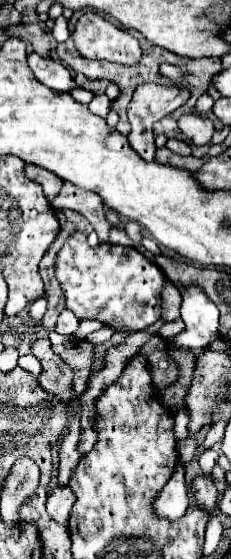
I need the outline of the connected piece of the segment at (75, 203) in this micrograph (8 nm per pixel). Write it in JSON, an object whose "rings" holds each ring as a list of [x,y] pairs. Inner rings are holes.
{"rings":[[[63,182],[63,188],[59,196],[55,198],[53,208],[57,210],[69,208],[69,210],[83,214],[93,226],[93,230],[97,232],[99,240],[101,242],[109,240],[111,224],[105,220],[105,208],[103,208],[103,200],[99,198],[99,194],[91,194],[89,190],[79,190],[77,186],[71,186],[71,182]]]}

